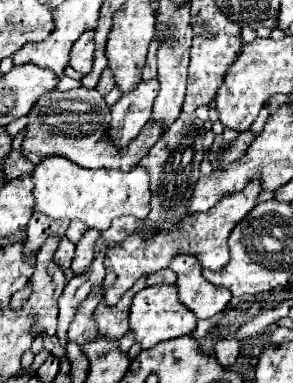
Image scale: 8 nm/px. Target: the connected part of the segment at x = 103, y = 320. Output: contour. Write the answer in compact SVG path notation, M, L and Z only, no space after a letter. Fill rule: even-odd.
M138 280L122 298L116 306L108 308L104 302L98 304L94 312L94 322L98 326L98 334L108 340L120 340L128 332L128 310L134 294L146 286L144 280Z

